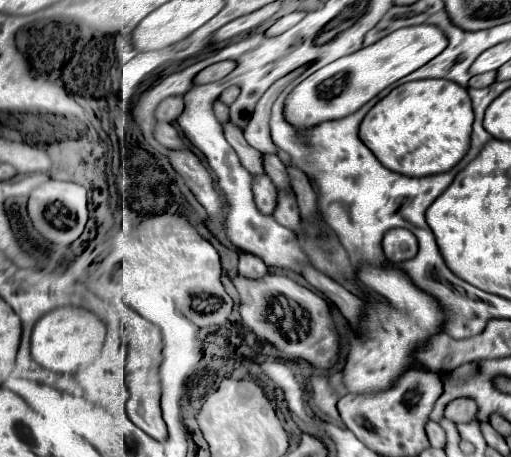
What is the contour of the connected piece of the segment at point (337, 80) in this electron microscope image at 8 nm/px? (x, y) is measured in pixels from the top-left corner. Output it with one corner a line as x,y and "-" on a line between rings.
417,24
411,28
395,30
379,42
365,46
353,54
341,56
339,60
307,76
289,94
285,102
285,116
297,128
307,128
323,120
337,120
341,116
349,116
363,104
367,104
371,98
375,98
381,90
427,64
431,58
443,52
445,46
447,38
439,28
431,24

